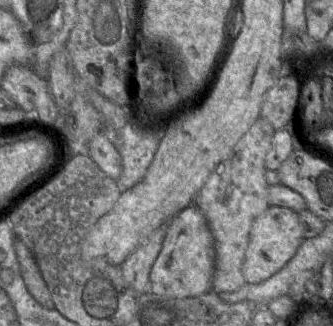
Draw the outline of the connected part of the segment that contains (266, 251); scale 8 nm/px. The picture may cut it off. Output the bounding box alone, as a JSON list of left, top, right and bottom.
[242,206,303,283]

